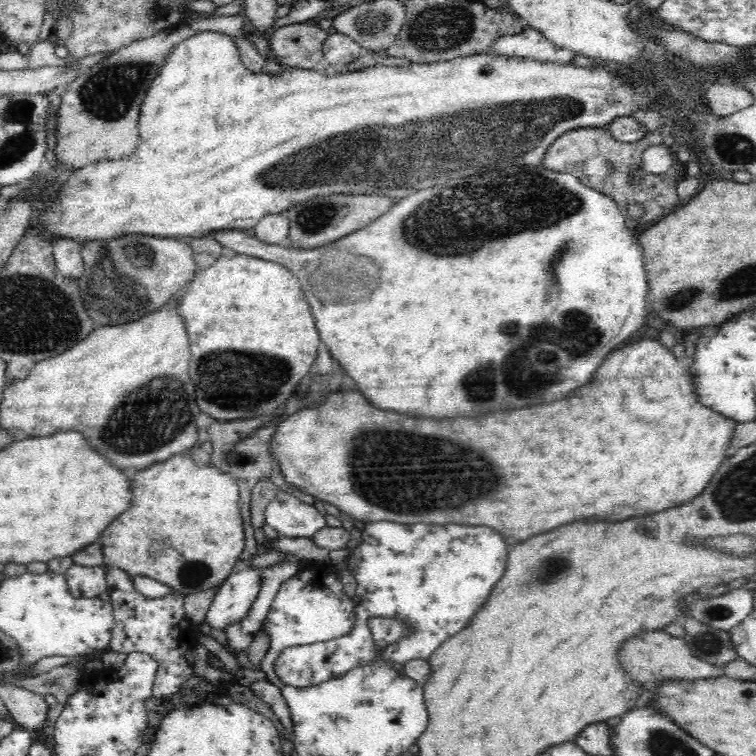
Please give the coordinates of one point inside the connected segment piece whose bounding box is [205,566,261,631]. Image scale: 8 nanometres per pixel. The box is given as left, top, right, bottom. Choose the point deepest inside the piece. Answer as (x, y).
(235, 595)

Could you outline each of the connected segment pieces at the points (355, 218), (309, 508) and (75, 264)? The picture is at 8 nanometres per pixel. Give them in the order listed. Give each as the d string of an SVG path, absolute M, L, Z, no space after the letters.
M330 194L330 196L316 196L312 200L302 201L292 208L285 210L290 222L289 238L292 246L297 248L311 249L322 247L340 238L344 239L346 234L352 234L368 226L370 222L380 219L394 206L396 200L388 196L376 196L376 194Z
M284 490L276 493L265 511L265 524L288 538L311 538L332 522L320 506L306 504Z
M68 238L54 241L53 258L58 272L69 279L79 279L84 274L80 244Z

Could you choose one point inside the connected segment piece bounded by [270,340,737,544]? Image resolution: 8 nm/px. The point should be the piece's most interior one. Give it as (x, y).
(646, 444)

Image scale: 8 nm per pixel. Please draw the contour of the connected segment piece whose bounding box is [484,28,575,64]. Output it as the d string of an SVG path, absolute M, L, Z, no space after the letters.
M528 28L517 35L497 38L484 52L560 64L568 64L575 57L574 52L558 48L535 28Z

